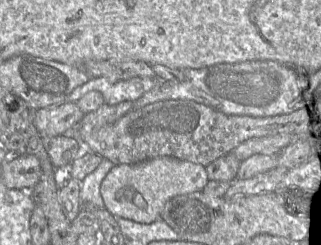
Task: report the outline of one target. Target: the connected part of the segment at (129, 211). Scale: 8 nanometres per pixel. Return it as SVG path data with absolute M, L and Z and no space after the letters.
M163 156L135 164L115 165L103 179L100 194L104 208L115 217L152 223L160 218L165 204L171 198L202 191L207 182L207 172L203 165Z

